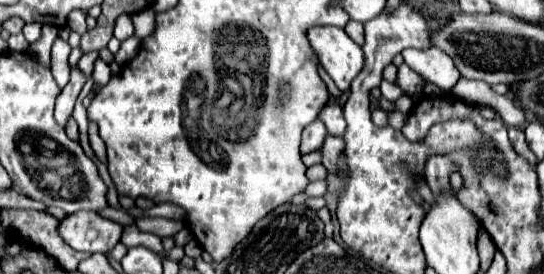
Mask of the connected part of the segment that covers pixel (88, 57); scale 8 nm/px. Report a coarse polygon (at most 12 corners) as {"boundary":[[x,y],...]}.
{"boundary":[[89,51],[79,59],[79,67],[89,77],[99,51]]}

